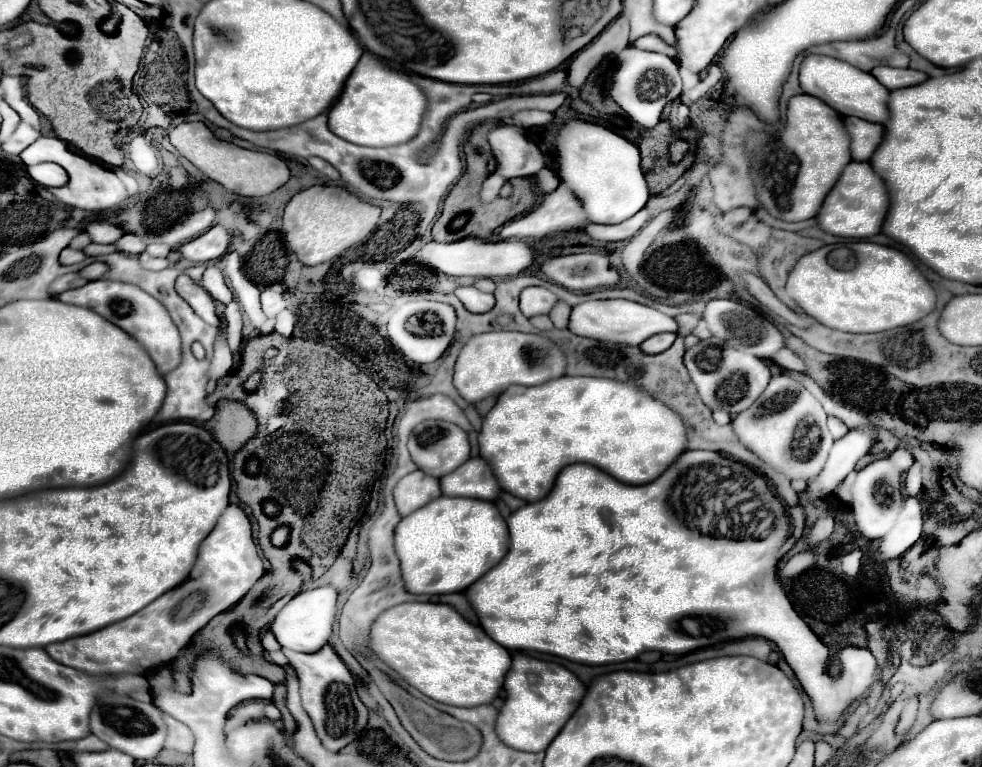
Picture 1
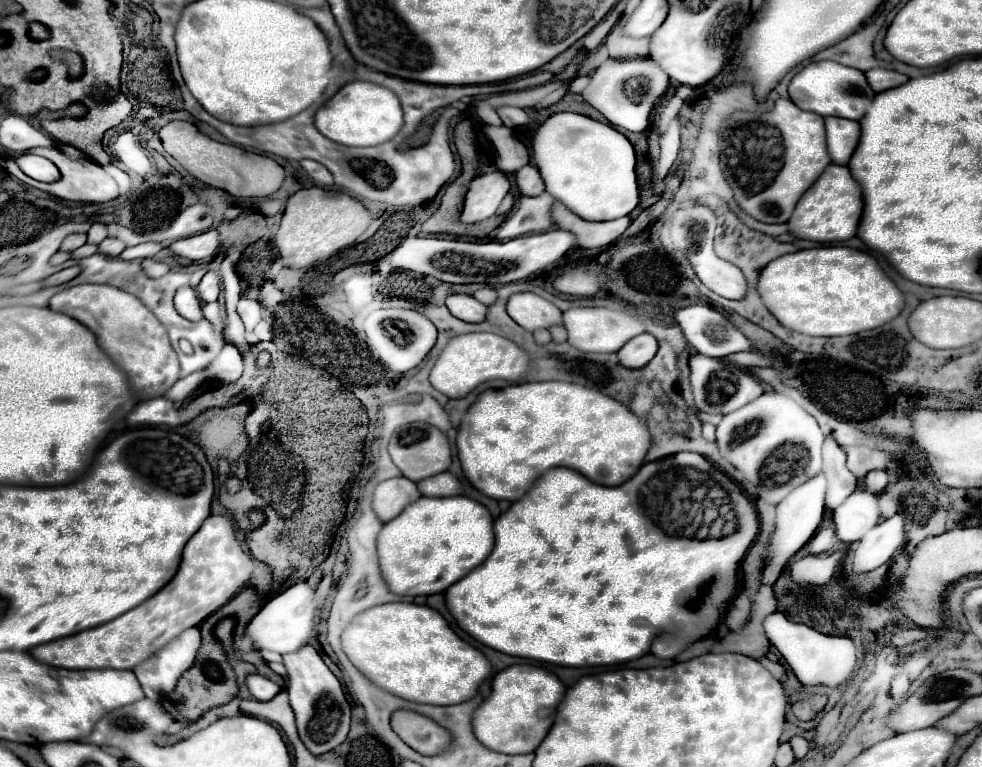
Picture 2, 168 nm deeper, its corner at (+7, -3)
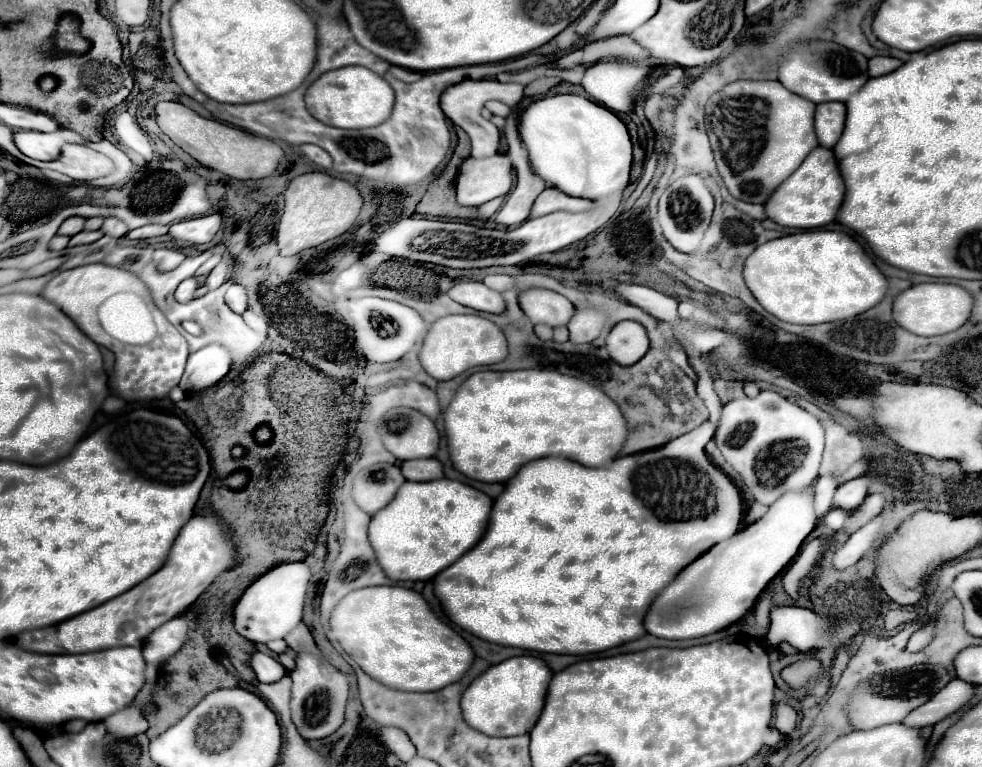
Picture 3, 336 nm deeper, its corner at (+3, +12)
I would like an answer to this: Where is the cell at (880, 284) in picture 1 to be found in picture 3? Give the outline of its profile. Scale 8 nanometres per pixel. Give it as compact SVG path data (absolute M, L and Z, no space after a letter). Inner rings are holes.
M807 230L769 240L751 252L743 266L745 284L755 300L789 324L847 320L879 304L887 292L887 278L845 232Z

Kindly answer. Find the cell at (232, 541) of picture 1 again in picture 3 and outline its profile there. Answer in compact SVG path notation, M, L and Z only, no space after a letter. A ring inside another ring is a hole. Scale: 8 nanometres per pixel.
M193 516L181 528L159 572L123 592L123 596L117 596L115 600L109 600L107 604L101 604L71 620L21 632L15 638L15 644L37 654L83 654L115 646L139 646L155 628L183 614L221 572L235 564L233 548L235 546L227 534L227 528L217 516Z

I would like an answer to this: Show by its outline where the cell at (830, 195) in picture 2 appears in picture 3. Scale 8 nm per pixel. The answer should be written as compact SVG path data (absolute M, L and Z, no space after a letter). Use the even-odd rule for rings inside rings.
M819 146L809 152L807 160L803 160L799 170L795 170L787 180L783 180L783 184L769 196L769 202L763 204L763 208L767 210L767 218L781 226L809 230L835 222L837 210L843 202L843 194L845 184L839 176L835 156L829 148Z

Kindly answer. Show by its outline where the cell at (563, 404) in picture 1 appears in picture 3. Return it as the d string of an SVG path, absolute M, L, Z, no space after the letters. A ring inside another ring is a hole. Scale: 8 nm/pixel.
M555 370L475 372L457 388L453 400L443 410L443 426L453 468L479 482L507 482L523 464L543 456L567 456L591 468L605 466L615 460L627 438L627 422L605 392Z

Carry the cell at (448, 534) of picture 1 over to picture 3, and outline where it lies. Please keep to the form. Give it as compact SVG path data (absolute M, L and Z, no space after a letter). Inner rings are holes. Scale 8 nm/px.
M457 480L405 482L391 504L371 516L369 542L377 564L397 582L431 580L479 542L487 528L491 504L487 494Z

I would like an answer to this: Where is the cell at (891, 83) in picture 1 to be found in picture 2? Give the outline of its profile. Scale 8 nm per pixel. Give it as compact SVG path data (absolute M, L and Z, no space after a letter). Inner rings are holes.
M881 67L869 69L865 75L867 75L867 81L869 81L869 85L873 87L875 93L899 87L899 85L903 85L903 83L909 81L907 75L897 73L897 71L889 71L889 69L881 69Z

